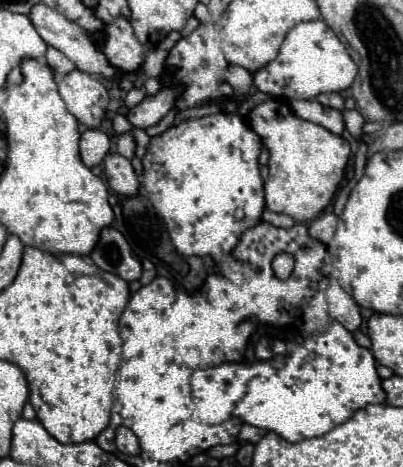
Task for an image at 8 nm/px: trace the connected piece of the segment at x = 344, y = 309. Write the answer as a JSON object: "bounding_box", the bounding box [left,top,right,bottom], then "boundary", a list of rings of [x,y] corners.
{"bounding_box":[325,282,361,334],"boundary":[[[337,282],[329,284],[329,288],[325,290],[325,298],[329,302],[331,316],[339,324],[343,324],[351,334],[357,332],[361,326],[361,312],[359,312],[359,306],[355,304],[355,300]]]}

